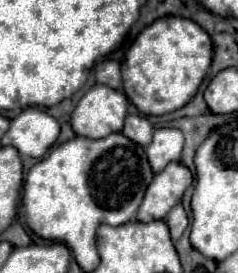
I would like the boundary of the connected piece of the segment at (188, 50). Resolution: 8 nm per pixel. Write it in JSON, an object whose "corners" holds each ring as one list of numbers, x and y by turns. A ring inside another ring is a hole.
{"corners":[[161,17,147,25,121,63,123,89,129,101,145,115,163,115,183,107,205,79,213,57,213,43,207,31,185,17]]}

